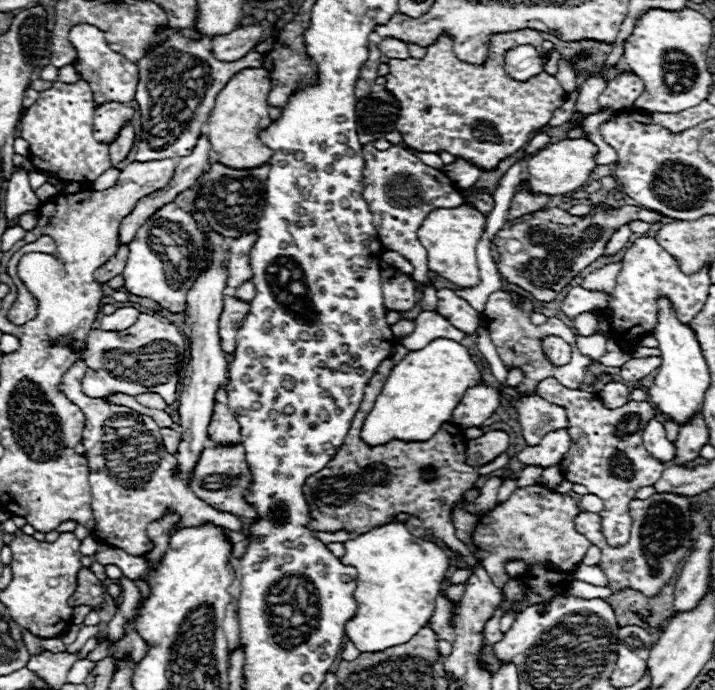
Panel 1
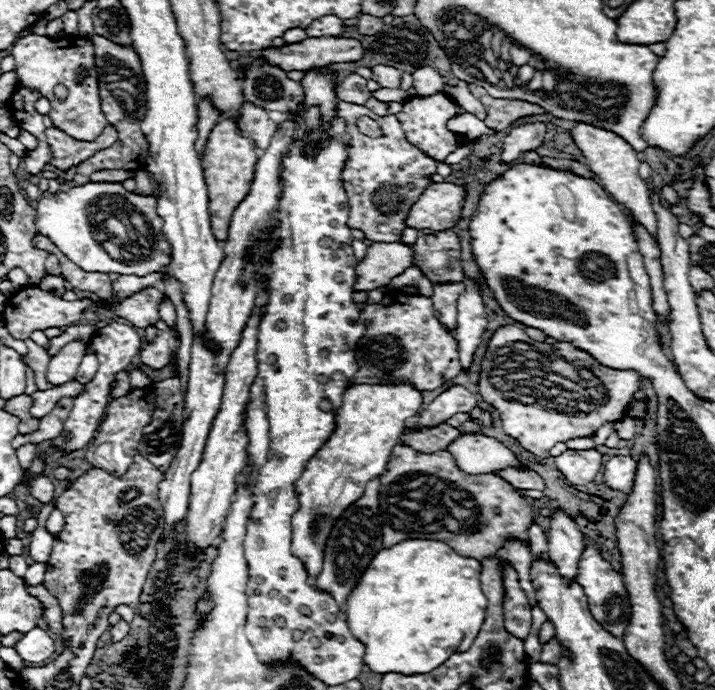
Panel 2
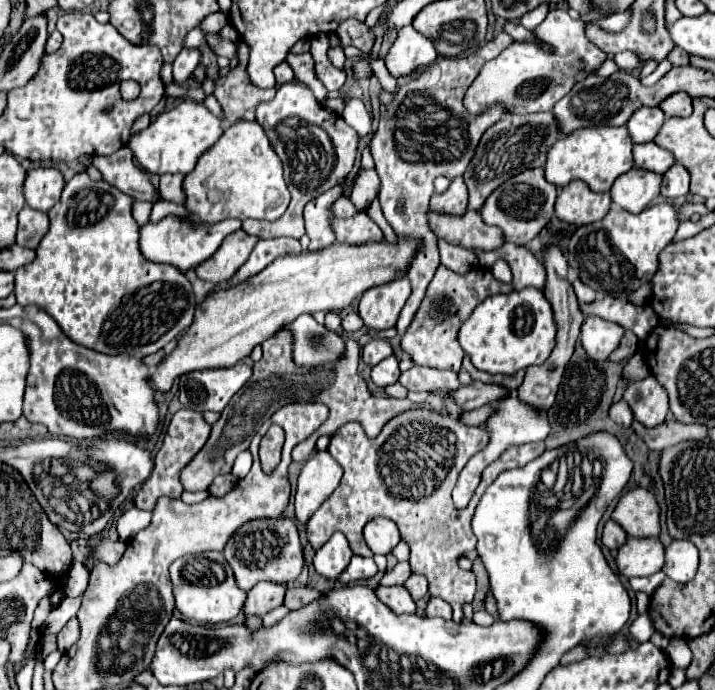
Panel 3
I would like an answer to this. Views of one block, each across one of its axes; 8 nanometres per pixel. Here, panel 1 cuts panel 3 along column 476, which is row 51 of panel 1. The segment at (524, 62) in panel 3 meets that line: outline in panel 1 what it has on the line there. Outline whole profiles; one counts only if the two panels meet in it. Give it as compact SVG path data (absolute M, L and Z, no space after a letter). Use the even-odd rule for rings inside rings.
M76 24L68 32L68 38L72 46L76 48L76 62L72 66L80 74L82 80L86 80L92 88L92 98L96 104L104 102L132 102L136 94L136 84L138 84L138 68L134 62L126 60L124 56L112 52L104 40L104 32L100 32L92 24Z

